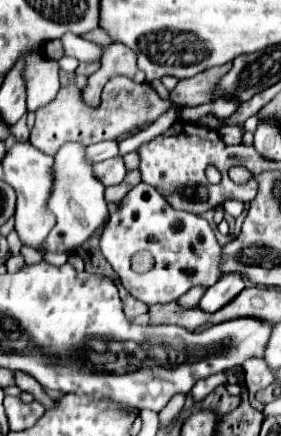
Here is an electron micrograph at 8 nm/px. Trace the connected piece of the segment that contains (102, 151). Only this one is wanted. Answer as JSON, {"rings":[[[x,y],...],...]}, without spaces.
{"rings":[[[103,141],[88,146],[90,161],[104,161],[118,155],[118,141]]]}

